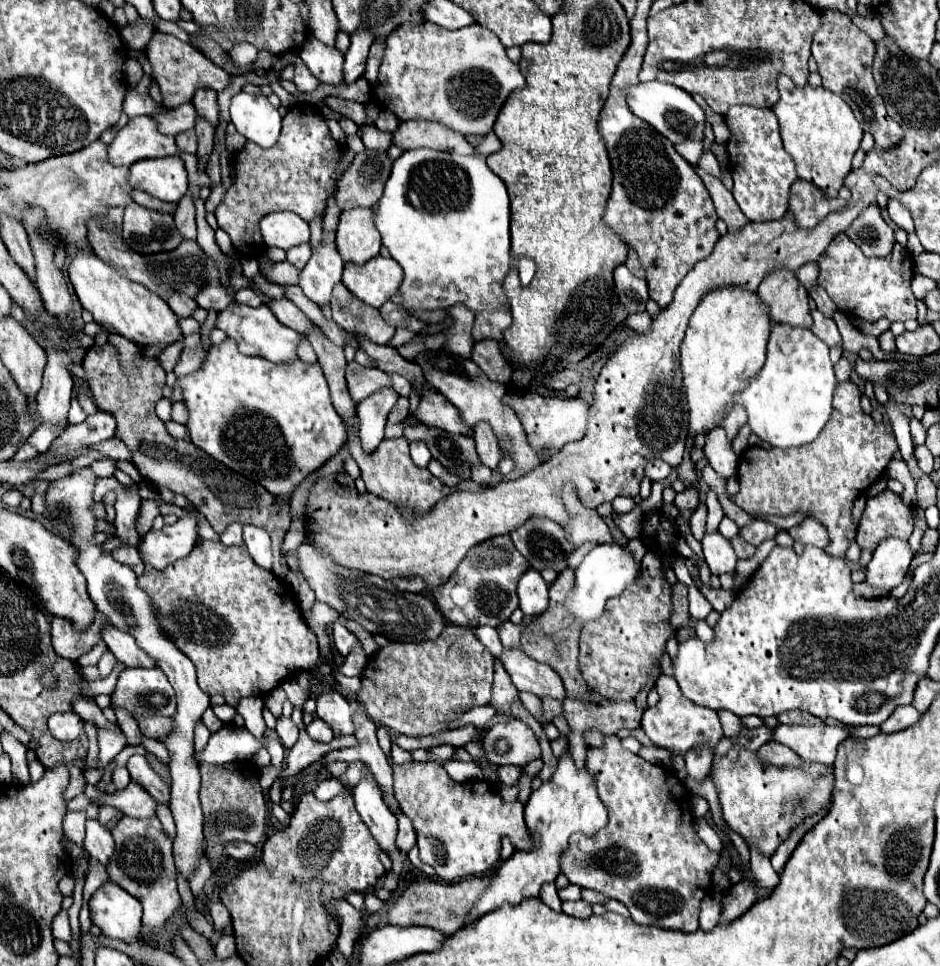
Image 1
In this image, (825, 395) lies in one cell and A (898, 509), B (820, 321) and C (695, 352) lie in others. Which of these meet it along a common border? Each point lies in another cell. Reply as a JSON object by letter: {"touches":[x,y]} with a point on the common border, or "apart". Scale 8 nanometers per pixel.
{"A":"apart","B":{"touches":[819,338]},"C":{"touches":[762,365]}}

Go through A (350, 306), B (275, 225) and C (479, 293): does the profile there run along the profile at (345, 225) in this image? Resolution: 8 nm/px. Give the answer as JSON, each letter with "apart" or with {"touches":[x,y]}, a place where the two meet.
{"A":"apart","B":"apart","C":{"touches":[376,226]}}

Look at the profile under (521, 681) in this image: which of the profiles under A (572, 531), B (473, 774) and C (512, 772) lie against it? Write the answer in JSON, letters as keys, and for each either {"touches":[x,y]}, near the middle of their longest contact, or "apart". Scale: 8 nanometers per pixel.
{"A":"apart","B":"apart","C":"apart"}

